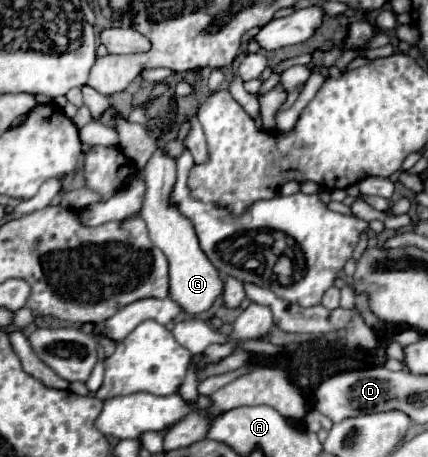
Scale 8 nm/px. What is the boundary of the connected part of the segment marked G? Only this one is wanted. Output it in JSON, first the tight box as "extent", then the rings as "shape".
{"extent":[140,152,222,314],"shape":[[[156,152],[144,170],[146,180],[146,200],[140,216],[148,224],[150,240],[166,254],[170,262],[170,298],[176,300],[186,312],[200,314],[212,306],[216,296],[222,292],[222,280],[218,276],[218,270],[212,266],[212,262],[206,258],[206,254],[200,250],[196,232],[186,220],[178,208],[168,206],[168,194],[176,180],[176,162],[162,152]]]}

